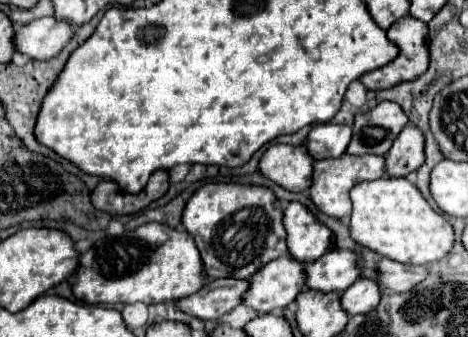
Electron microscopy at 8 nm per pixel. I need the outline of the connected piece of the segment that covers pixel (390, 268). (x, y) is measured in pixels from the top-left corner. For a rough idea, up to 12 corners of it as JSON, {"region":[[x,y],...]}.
{"region":[[382,258],[380,290],[408,292],[426,278],[426,266]]}

